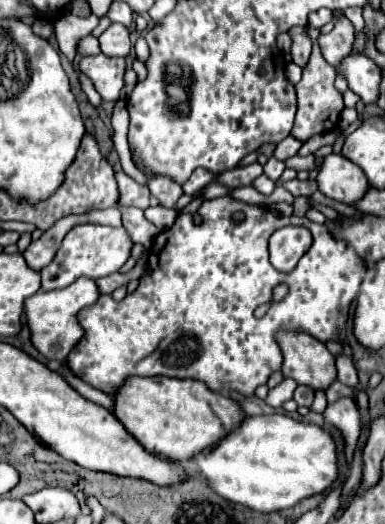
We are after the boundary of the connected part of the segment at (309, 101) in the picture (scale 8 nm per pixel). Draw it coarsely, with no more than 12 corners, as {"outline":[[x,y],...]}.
{"outline":[[317,49],[295,85],[297,117],[291,135],[307,141],[333,131],[343,111],[337,77]]}

